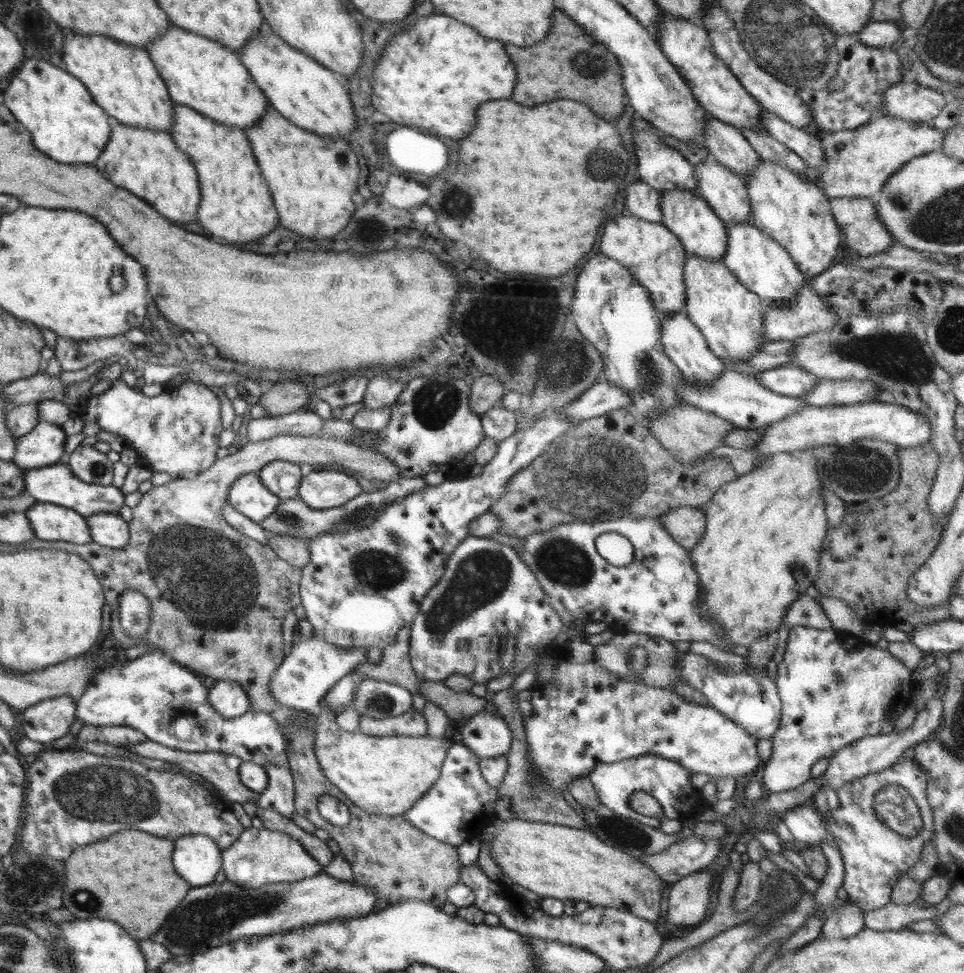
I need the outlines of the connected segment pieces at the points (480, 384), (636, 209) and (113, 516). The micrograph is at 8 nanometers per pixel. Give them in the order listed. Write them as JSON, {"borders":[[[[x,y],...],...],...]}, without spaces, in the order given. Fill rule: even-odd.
{"borders":[[[[482,375],[471,384],[469,406],[474,414],[488,412],[506,394],[504,384],[492,375]]],[[[644,181],[634,182],[626,188],[626,208],[640,219],[662,223],[660,196],[661,193]]],[[[102,512],[88,517],[94,542],[111,549],[128,545],[128,524],[116,512]]]]}

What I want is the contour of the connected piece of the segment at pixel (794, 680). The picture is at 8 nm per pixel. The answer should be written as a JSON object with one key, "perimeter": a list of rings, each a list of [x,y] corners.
{"perimeter":[[[795,626],[790,628],[790,631],[786,634],[786,639],[787,644],[785,645],[783,660],[777,664],[778,677],[775,683],[778,696],[781,700],[780,726],[778,731],[771,736],[772,743],[774,743],[772,758],[763,764],[759,770],[758,777],[765,786],[767,794],[786,792],[807,783],[812,778],[810,769],[814,763],[822,758],[830,761],[837,751],[856,742],[856,740],[866,738],[867,736],[876,736],[892,732],[896,721],[906,711],[909,703],[912,703],[912,698],[914,698],[915,690],[918,686],[917,682],[912,680],[912,672],[897,657],[890,655],[887,649],[879,649],[876,647],[876,644],[869,643],[863,636],[856,636],[851,633],[838,631],[834,628],[832,630],[818,630],[808,626]]]}

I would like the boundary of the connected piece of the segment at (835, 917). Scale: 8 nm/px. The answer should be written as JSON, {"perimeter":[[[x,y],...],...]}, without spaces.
{"perimeter":[[[845,901],[826,916],[821,928],[821,936],[826,938],[850,938],[864,927],[865,911],[858,905]]]}

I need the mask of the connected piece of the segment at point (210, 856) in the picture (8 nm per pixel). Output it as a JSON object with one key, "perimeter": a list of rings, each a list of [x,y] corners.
{"perimeter":[[[204,834],[186,835],[173,841],[173,845],[174,870],[190,886],[204,886],[215,880],[222,866],[222,849],[213,838]]]}

